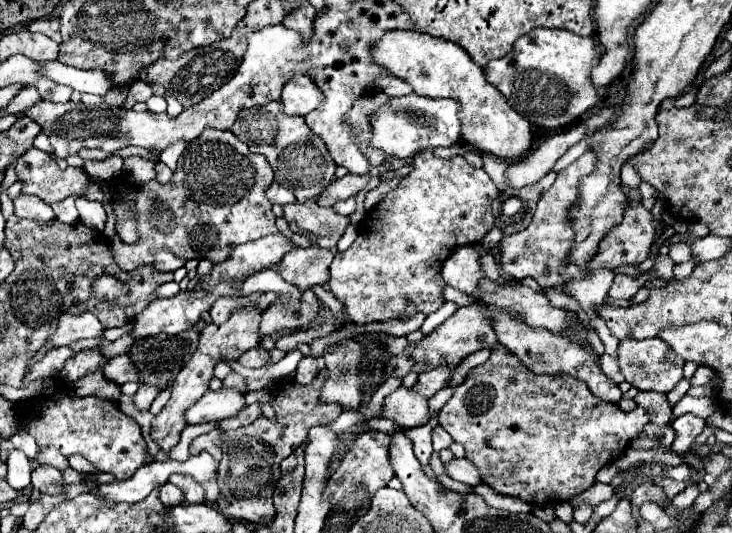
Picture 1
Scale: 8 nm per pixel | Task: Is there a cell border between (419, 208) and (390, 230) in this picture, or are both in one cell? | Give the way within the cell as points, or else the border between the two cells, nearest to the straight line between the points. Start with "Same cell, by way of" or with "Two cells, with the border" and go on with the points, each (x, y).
Same cell, by way of (414, 214)

